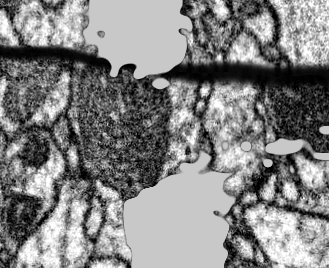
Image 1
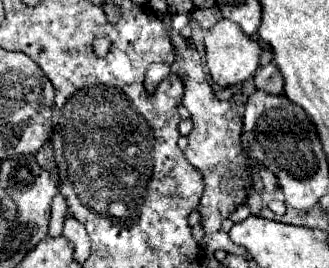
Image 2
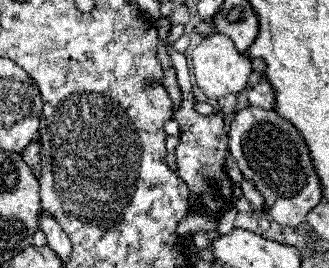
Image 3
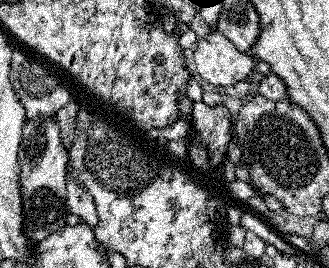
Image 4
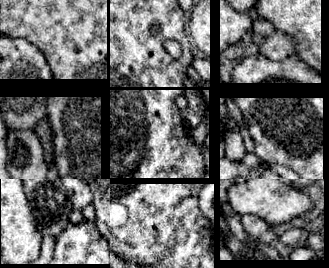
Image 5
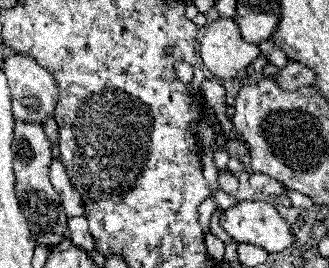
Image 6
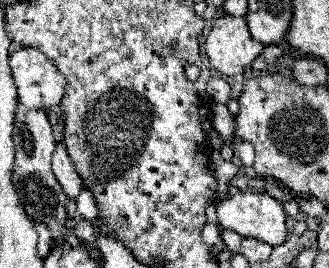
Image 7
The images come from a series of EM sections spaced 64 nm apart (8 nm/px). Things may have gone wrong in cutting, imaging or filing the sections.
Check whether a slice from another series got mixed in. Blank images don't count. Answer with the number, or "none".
none

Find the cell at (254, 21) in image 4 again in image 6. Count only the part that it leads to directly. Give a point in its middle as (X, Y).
(258, 9)

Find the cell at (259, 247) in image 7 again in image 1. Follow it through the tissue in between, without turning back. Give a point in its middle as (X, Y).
(244, 247)

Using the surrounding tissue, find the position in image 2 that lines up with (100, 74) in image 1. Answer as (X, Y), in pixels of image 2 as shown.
(80, 104)

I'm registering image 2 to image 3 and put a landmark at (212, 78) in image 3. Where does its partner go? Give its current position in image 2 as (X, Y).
(224, 63)

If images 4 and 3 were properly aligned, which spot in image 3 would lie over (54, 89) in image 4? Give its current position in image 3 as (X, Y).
(25, 116)

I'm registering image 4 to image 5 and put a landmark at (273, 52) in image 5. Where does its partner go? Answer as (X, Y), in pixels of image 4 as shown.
(276, 91)

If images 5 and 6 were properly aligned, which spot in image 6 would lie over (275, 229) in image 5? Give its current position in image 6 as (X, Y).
(269, 263)

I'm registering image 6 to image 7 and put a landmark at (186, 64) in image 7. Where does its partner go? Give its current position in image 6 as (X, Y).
(182, 68)

